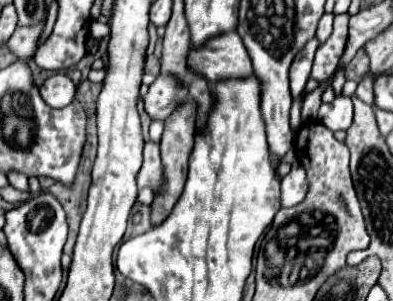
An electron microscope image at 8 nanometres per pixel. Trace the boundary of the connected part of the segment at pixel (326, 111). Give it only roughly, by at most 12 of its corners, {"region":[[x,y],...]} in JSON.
{"region":[[352,100],[322,104],[318,120],[330,130],[348,130]]}

